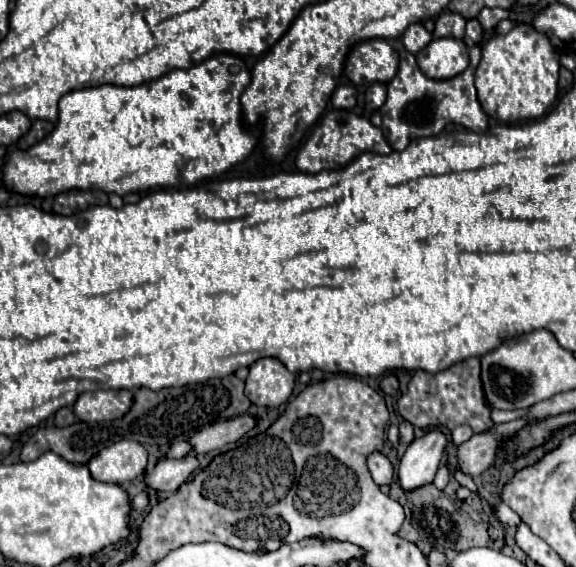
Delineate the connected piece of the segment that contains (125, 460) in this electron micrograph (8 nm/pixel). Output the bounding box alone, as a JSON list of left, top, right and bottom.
[87,440,147,484]

